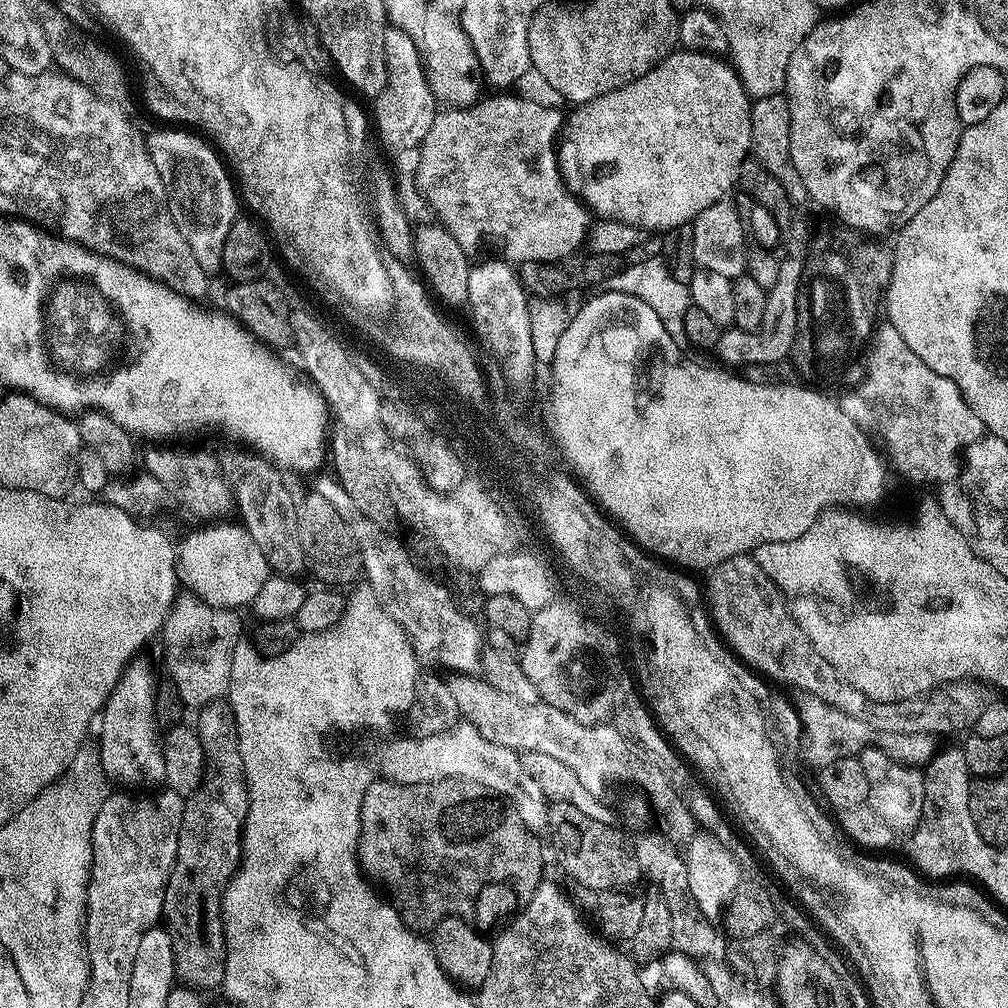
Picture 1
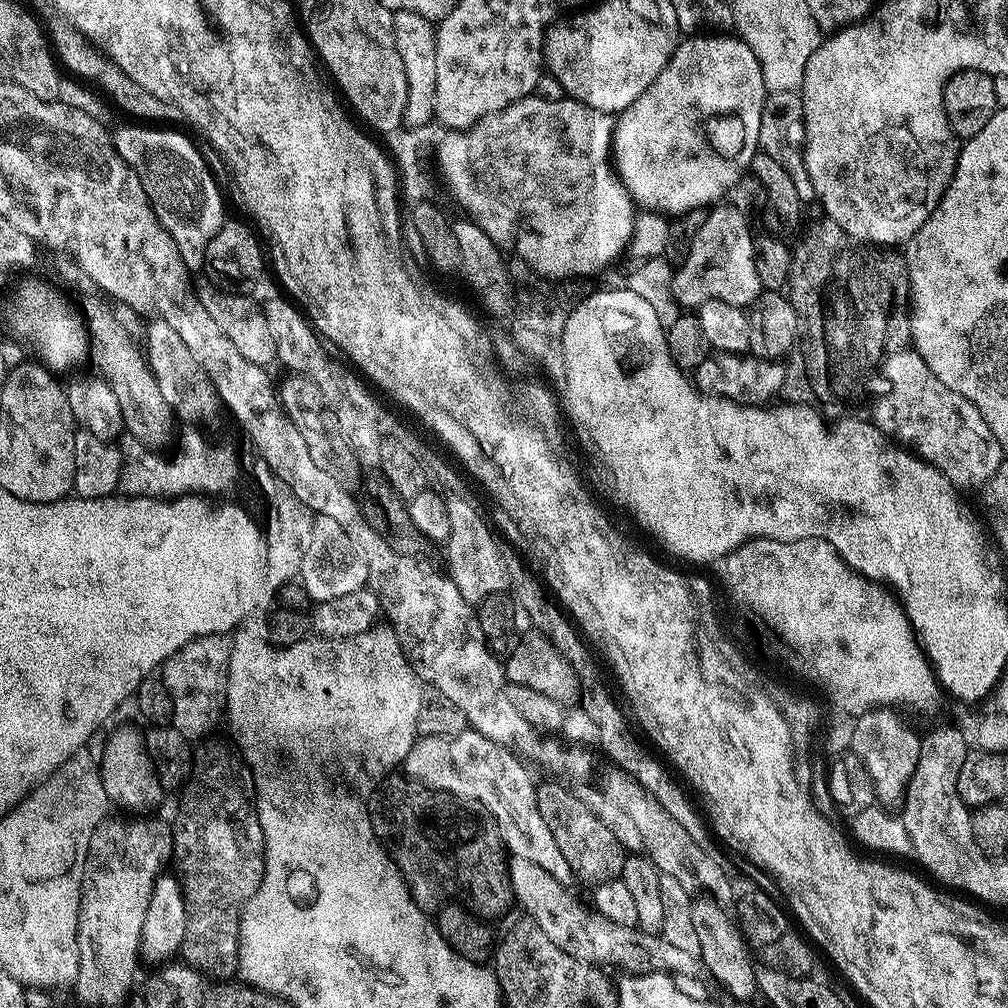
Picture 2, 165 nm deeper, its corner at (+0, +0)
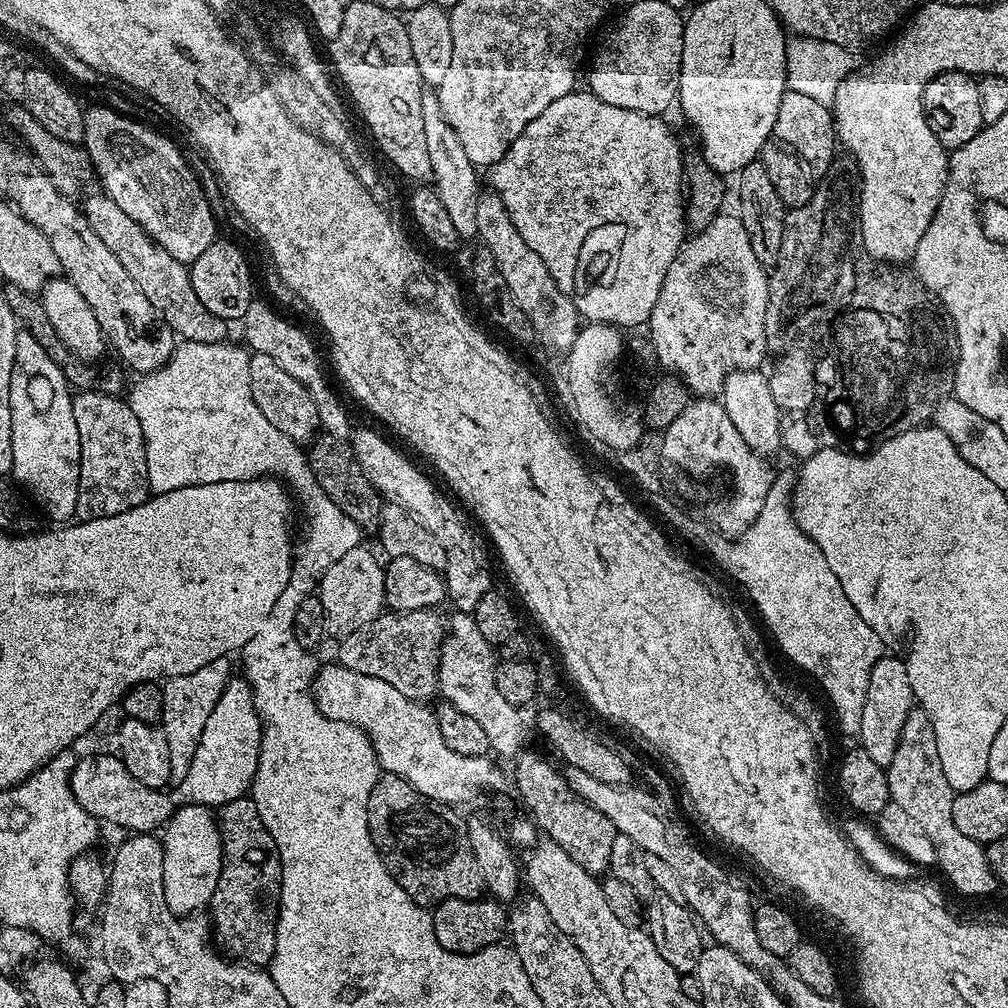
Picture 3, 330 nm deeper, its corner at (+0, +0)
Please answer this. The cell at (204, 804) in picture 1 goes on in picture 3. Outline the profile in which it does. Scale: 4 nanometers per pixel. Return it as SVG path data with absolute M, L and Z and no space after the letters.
M245 794L221 805L218 823L224 857L210 901L211 935L215 943L237 961L253 966L271 965L276 952L276 919L280 913L282 866L278 846L270 830L266 830L251 795Z

